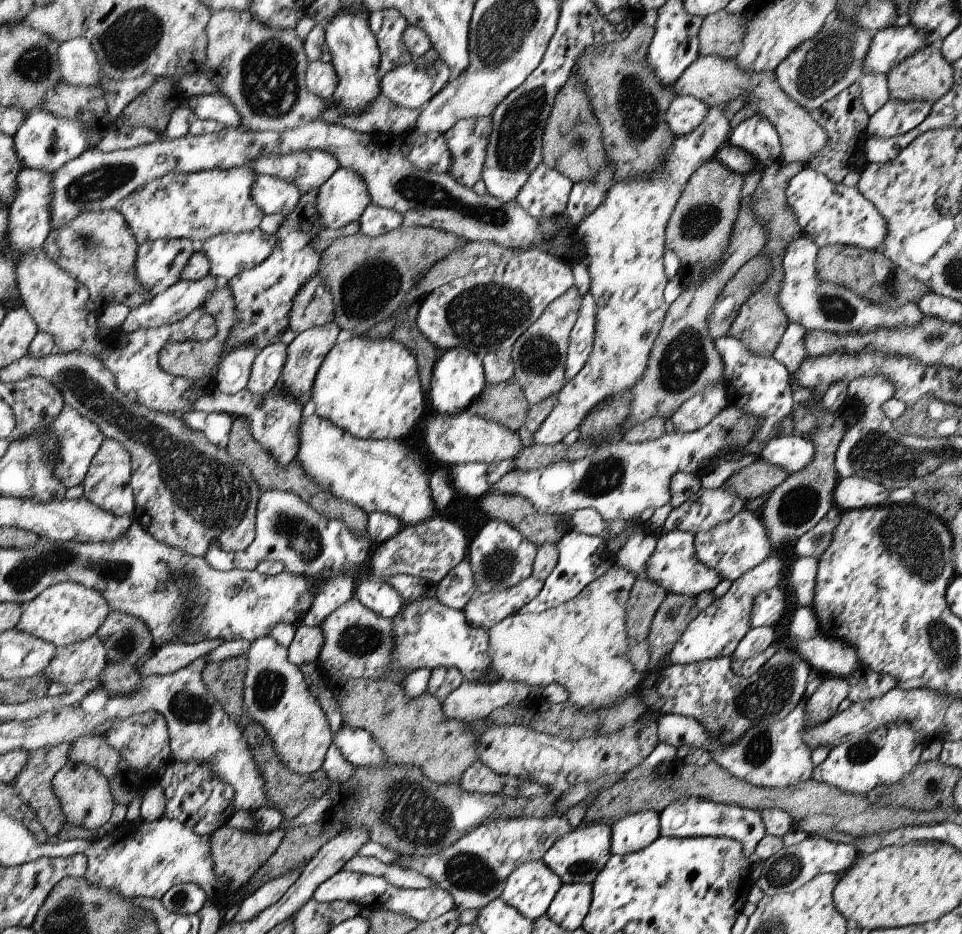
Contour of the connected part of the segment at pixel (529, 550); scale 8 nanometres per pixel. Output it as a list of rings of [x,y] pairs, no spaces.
[[[502,520],[487,522],[468,544],[467,559],[474,572],[476,593],[506,592],[533,574],[537,545],[522,536],[514,525]]]

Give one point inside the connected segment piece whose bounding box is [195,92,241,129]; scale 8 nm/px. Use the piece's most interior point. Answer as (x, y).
(217, 106)

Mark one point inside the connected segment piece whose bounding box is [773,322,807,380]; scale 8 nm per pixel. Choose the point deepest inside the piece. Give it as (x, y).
(791, 351)

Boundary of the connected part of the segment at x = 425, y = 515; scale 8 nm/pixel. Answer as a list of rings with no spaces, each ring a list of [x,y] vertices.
[[[314,412],[302,420],[300,448],[296,460],[314,484],[337,499],[354,503],[364,512],[390,513],[397,516],[403,525],[415,525],[430,520],[436,510],[432,490],[430,490],[431,480],[428,479],[428,465],[432,461],[423,448],[410,440],[359,439]]]

